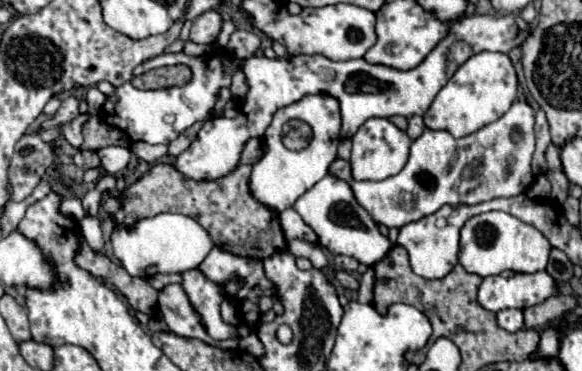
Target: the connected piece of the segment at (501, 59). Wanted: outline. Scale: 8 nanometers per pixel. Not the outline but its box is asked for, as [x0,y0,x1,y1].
[425,52,517,138]

